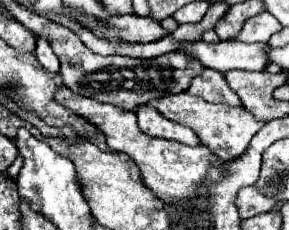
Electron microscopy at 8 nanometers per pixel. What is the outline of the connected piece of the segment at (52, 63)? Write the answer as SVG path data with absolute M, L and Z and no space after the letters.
M39 37L39 39L37 39L35 55L37 55L39 63L41 63L47 71L51 71L51 73L57 73L57 71L59 71L59 59L53 55L51 45L49 45L49 41L47 41L47 39L43 39L43 37Z

